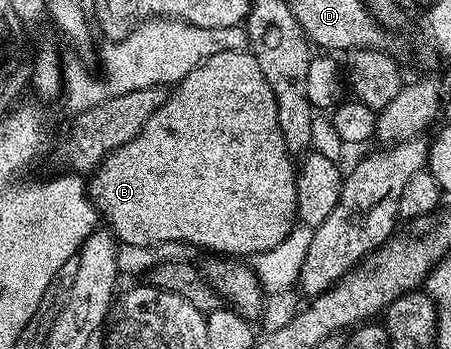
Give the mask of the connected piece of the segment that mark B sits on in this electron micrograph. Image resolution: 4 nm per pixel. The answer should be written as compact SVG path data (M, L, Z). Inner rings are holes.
M221 51L221 55L213 55L213 59L205 59L201 67L193 67L189 75L170 90L167 102L159 107L153 115L149 115L149 123L129 139L117 151L113 151L100 163L98 169L89 177L89 196L95 204L98 216L108 221L110 232L122 243L136 247L180 241L181 244L194 246L196 250L208 249L211 255L226 255L231 259L252 259L261 252L277 247L283 240L292 236L297 225L297 187L295 178L297 165L293 155L285 147L285 139L281 139L281 127L277 123L277 99L273 95L273 87L265 83L265 75L261 75L261 66L249 51Z

